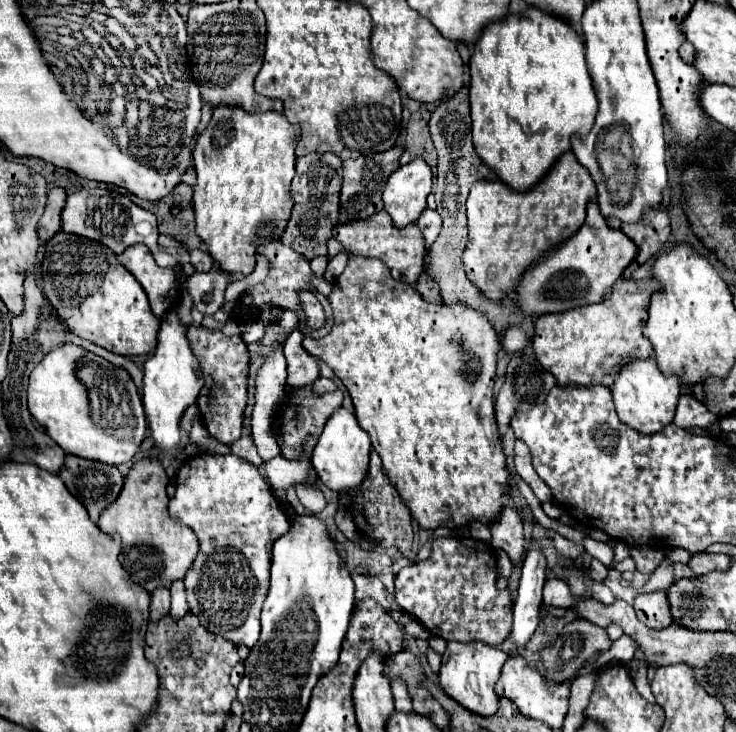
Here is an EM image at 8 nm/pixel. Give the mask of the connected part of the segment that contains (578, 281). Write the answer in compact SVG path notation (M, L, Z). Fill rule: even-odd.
M590 201L588 215L580 227L580 233L568 239L562 247L550 251L542 261L524 273L516 289L520 307L524 315L544 315L604 301L606 295L612 293L612 287L622 277L624 269L636 259L636 255L636 243L622 231L608 227L596 201Z

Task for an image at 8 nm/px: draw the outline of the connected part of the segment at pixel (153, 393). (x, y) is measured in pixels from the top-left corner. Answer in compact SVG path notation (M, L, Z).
M168 313L162 319L156 353L144 365L144 397L142 397L144 411L150 421L152 439L162 451L168 451L168 453L178 451L178 443L180 443L178 417L184 415L186 407L196 403L202 385L204 385L202 369L190 349L190 343L186 337L186 325L182 325L176 313Z

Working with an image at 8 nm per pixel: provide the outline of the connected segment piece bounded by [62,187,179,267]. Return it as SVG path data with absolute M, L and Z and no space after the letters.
M106 187L82 189L82 191L68 195L66 207L62 211L62 231L88 237L92 241L100 241L102 245L110 247L116 255L120 255L124 249L128 249L134 243L144 243L150 247L160 267L176 267L179 264L176 257L168 255L158 245L158 225L156 225L154 213L134 205L128 197Z

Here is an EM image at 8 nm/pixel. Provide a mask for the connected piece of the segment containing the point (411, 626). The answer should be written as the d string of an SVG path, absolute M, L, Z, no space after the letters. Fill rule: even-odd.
M402 613L402 617L400 617L400 623L402 623L402 627L404 627L404 631L410 635L410 637L414 637L414 639L428 639L430 637L430 633L428 633L428 629L424 629L424 625L420 625L414 617L410 617L408 613Z

